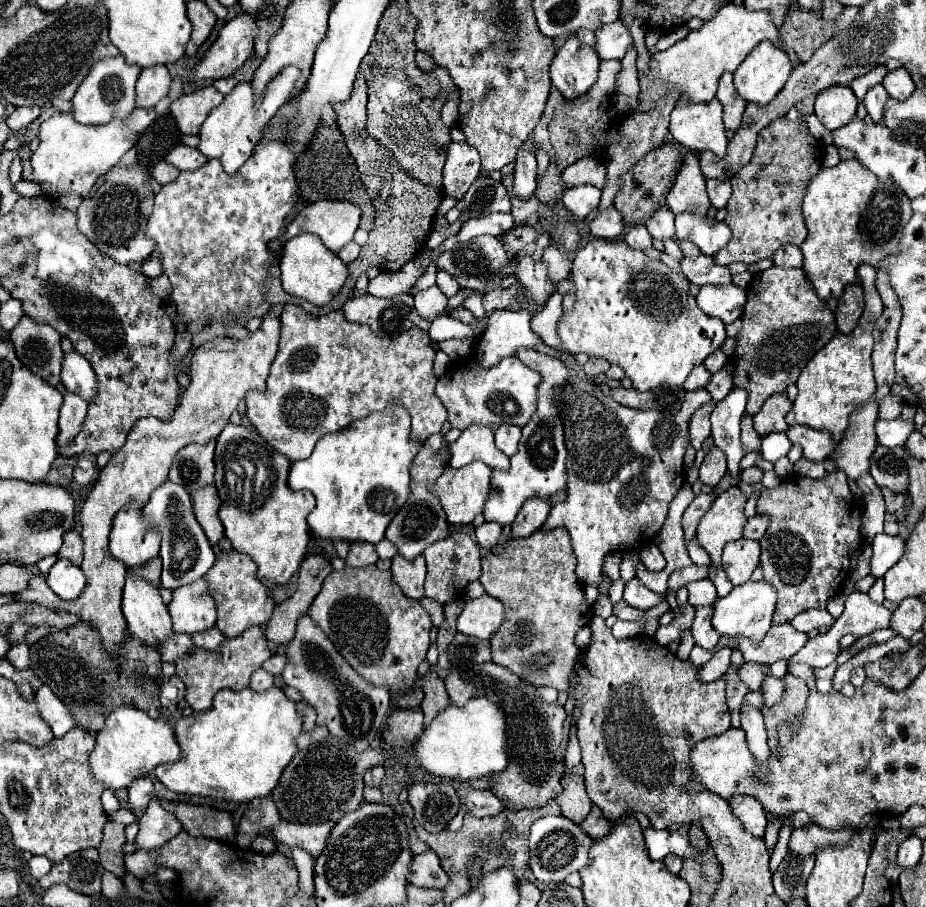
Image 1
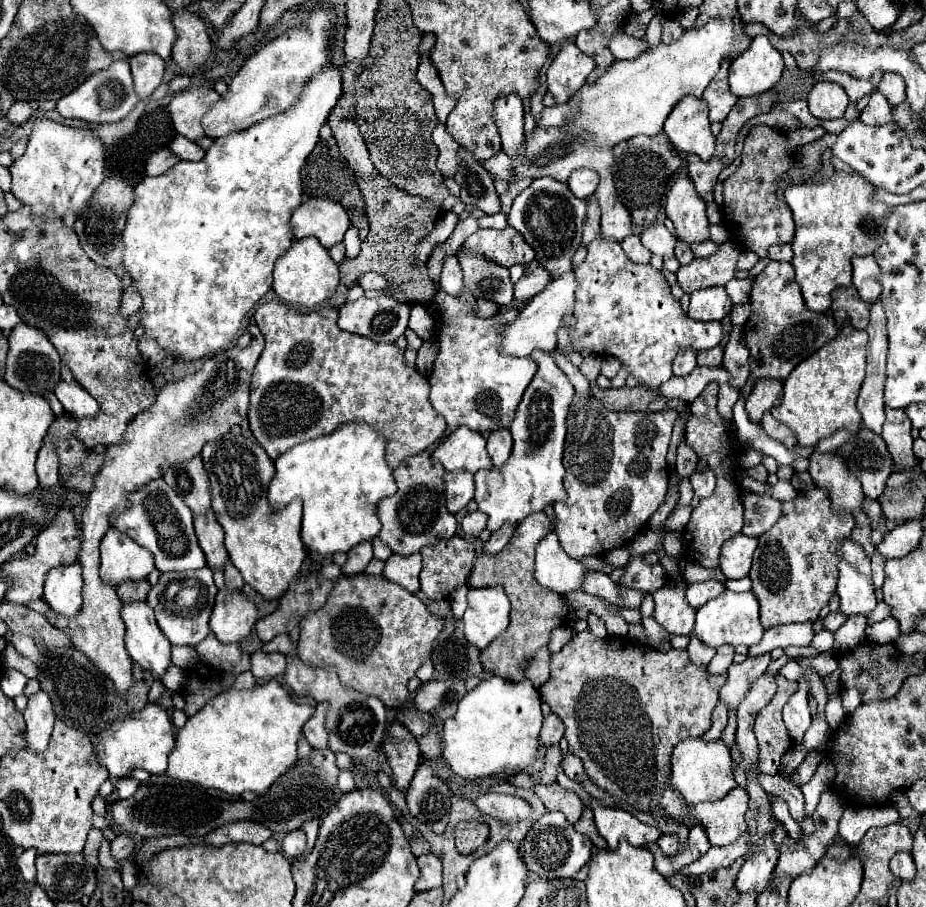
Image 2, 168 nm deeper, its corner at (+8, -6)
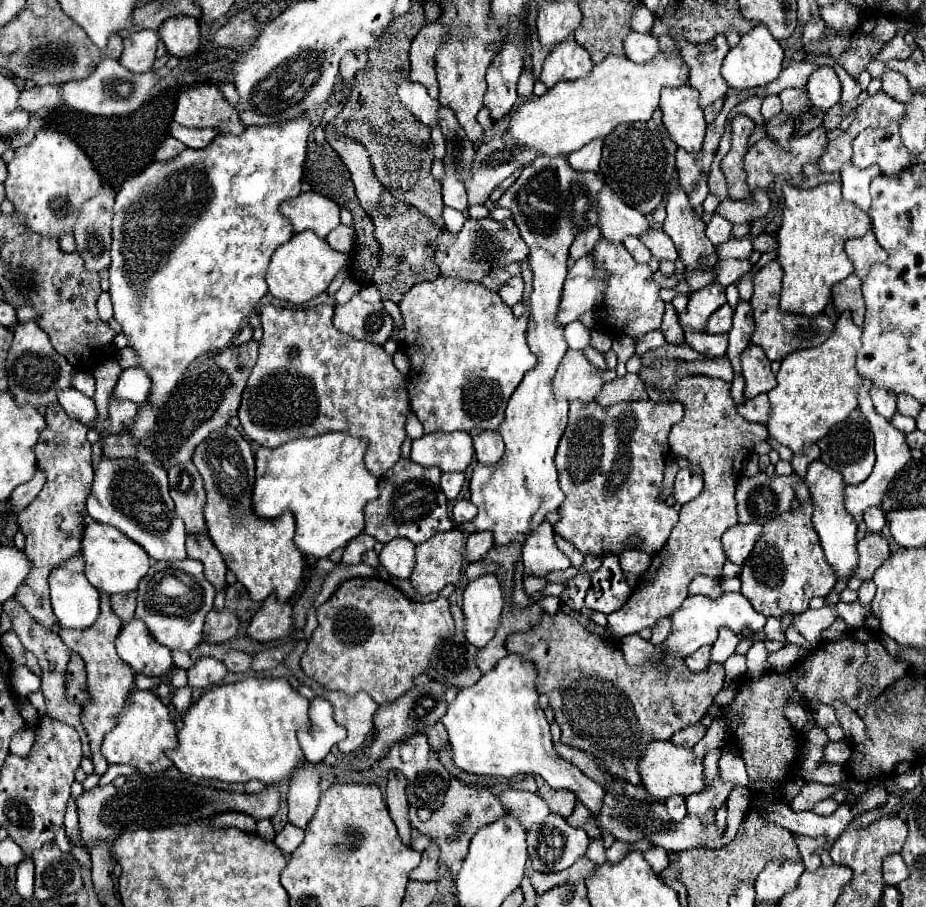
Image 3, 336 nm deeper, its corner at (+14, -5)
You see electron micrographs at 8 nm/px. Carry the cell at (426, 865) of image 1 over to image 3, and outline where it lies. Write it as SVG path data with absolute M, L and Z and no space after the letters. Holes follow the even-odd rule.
M433 841L429 845L429 849L425 849L421 863L417 865L417 869L413 869L411 879L415 881L437 881L439 877L439 849L437 843Z

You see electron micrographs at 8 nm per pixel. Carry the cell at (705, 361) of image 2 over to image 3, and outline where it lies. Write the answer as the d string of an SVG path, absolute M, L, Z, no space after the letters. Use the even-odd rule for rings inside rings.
M687 331L687 341L691 345L691 349L707 355L707 357L723 357L727 351L727 333L717 333L717 335L693 335L691 331Z

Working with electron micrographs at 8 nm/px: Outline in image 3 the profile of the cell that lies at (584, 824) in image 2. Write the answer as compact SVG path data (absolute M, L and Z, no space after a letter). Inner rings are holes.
M577 803L573 815L567 819L567 823L573 825L573 827L579 827L579 829L585 829L585 833L587 833L591 839L599 839L599 837L601 837L601 831L599 831L599 827L595 825L595 819L591 817L589 809L585 809L585 805L579 805L579 803Z

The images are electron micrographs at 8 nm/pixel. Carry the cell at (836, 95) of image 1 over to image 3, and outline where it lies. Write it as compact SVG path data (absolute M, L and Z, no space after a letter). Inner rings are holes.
M825 65L811 73L805 89L807 89L811 105L821 111L831 109L835 103L839 103L839 97L841 97L839 77L833 71L833 67L825 67Z

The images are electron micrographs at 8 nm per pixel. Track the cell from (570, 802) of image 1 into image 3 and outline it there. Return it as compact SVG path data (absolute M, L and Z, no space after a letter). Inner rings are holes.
M539 775L535 777L537 787L539 787L539 795L547 801L549 809L561 817L569 817L573 813L573 807L577 803L575 795L569 793L567 789L549 789L549 785L545 785L545 779L541 779Z

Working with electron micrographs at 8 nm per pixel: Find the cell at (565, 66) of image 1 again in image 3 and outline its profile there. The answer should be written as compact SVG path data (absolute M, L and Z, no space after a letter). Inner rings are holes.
M573 39L559 43L545 59L543 71L541 71L541 81L547 87L553 87L559 81L567 79L581 79L587 77L593 69L593 61L589 53Z

